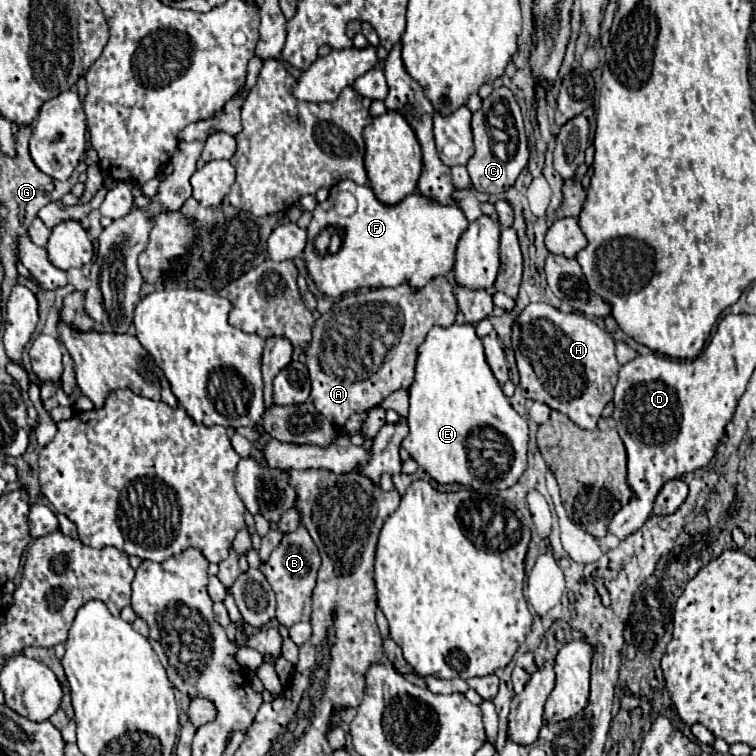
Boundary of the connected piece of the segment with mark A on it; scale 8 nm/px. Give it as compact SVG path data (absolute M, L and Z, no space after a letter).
M435 276L419 290L403 282L395 288L343 296L317 320L313 342L305 352L313 386L309 400L331 422L347 422L353 412L371 410L395 390L409 388L415 376L417 350L427 332L433 326L451 326L457 310L453 284L447 276Z

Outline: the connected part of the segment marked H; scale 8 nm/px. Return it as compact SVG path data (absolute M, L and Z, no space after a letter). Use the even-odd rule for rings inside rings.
M529 304L517 314L511 326L511 342L521 376L523 396L529 400L543 402L549 408L567 414L583 430L593 430L597 426L597 420L601 418L605 404L613 398L613 388L621 368L621 364L615 358L613 338L585 316L573 312L563 314L549 304Z

